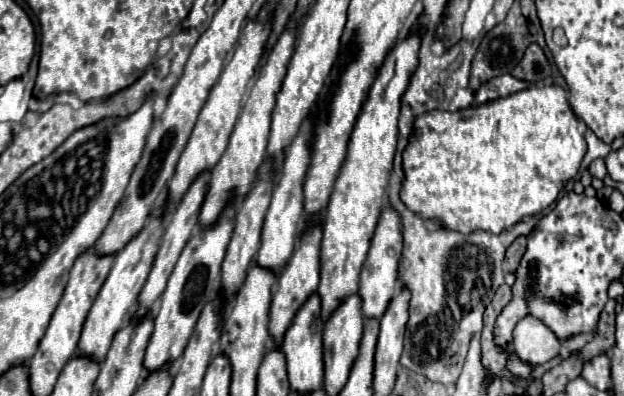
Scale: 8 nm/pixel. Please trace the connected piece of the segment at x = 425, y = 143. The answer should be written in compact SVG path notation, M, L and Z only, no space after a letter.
M531 85L479 107L455 113L431 111L417 117L413 135L403 153L405 181L401 201L417 215L441 221L445 229L459 233L483 229L499 235L523 217L541 213L555 203L565 183L577 175L581 157L585 157L585 137L567 103L567 93L559 85Z

